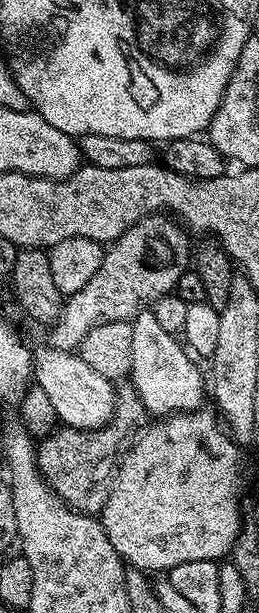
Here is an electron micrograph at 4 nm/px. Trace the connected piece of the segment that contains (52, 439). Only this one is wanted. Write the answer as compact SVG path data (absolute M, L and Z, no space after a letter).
M131 387L118 394L118 408L110 424L101 429L81 430L66 427L56 428L55 432L38 442L39 469L43 478L51 484L51 489L60 499L80 513L102 514L109 499L113 474L120 456L119 444L127 437L127 416L131 409L140 408L138 394Z

